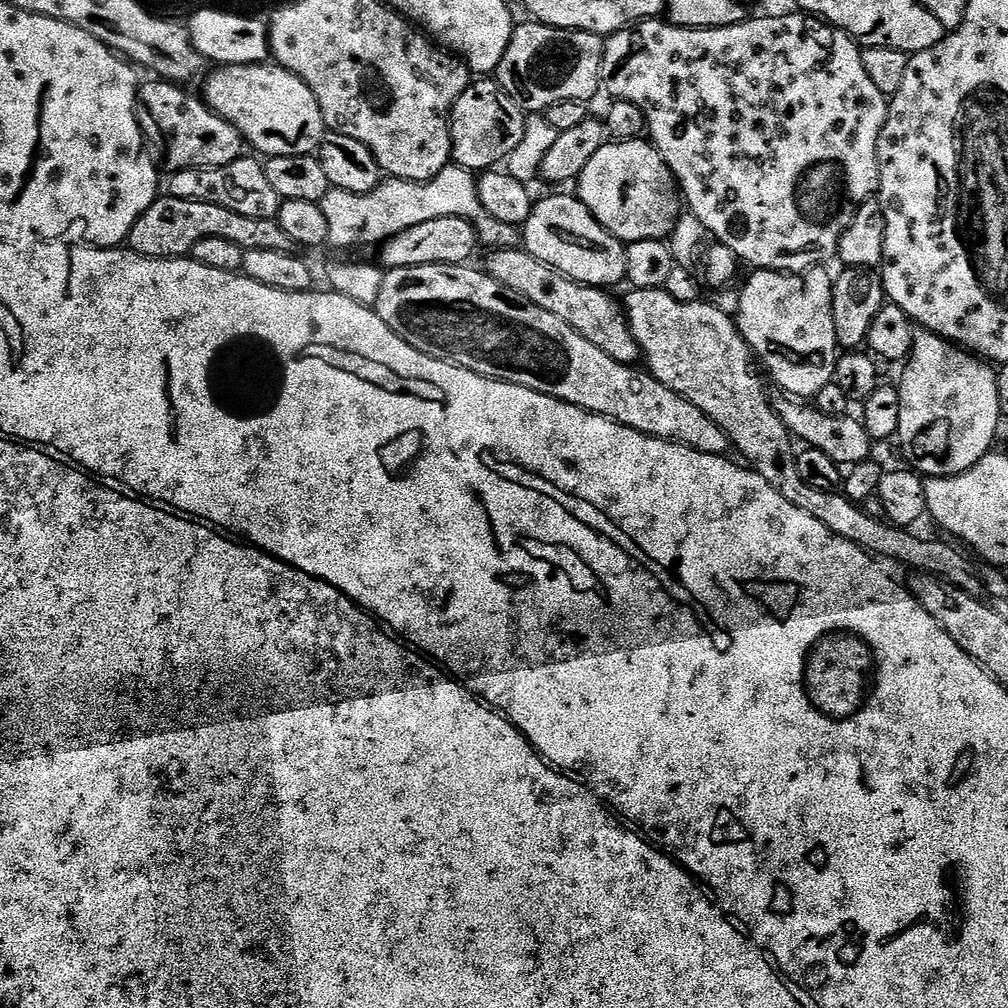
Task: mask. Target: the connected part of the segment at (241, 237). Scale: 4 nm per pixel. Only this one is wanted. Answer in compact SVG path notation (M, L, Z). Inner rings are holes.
M165 195L157 198L138 218L127 238L131 251L140 256L151 256L153 260L179 260L187 257L196 246L208 238L226 238L249 252L274 250L293 251L292 239L282 230L279 219L259 220L234 214L222 206L197 200L179 200L176 196Z

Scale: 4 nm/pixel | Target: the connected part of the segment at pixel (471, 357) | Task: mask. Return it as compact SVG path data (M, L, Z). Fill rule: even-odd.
M414 266L395 269L382 280L374 310L382 322L394 330L394 334L414 346L414 350L435 360L445 360L447 364L457 364L479 376L552 396L555 400L573 404L607 420L617 420L647 436L666 440L670 444L681 444L702 454L723 456L729 451L728 435L709 416L702 414L694 402L686 402L682 394L674 394L674 390L662 386L662 382L658 382L651 372L635 372L637 369L631 364L614 362L610 354L602 354L594 342L586 342L586 338L566 326L562 318L554 318L554 314L542 310L542 306L534 306L534 302L526 302L522 294L514 294L514 290L506 290L506 286L494 282L487 271L480 269L479 272L472 267Z

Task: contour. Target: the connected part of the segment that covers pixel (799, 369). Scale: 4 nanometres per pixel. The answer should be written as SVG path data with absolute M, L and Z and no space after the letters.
M817 266L809 268L803 274L756 270L745 282L744 292L739 293L740 310L735 313L734 319L742 338L752 349L755 359L768 367L773 382L780 387L777 389L793 398L815 398L827 384L833 383L836 374L838 345L832 313L834 276L826 269L827 267Z

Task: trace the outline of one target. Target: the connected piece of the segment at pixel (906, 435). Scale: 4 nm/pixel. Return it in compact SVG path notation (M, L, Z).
M917 330L914 334L914 342L912 343L912 354L908 357L903 365L904 373L900 376L900 384L898 383L898 391L900 393L900 417L898 418L898 440L904 443L904 448L908 451L908 460L913 469L921 477L929 476L957 476L966 470L970 470L975 466L983 456L987 456L993 451L996 440L996 431L1000 428L1002 417L1000 415L1000 399L998 398L998 375L997 369L991 363L985 362L981 357L963 349L959 344L953 344L950 340L944 340L938 334L927 330Z

